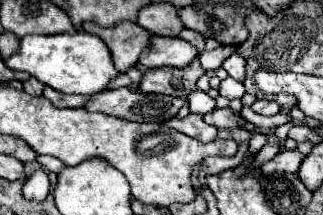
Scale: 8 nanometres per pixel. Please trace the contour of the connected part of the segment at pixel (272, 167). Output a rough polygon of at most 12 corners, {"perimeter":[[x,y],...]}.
{"perimeter":[[299,151],[277,153],[261,167],[263,175],[297,173]]}

